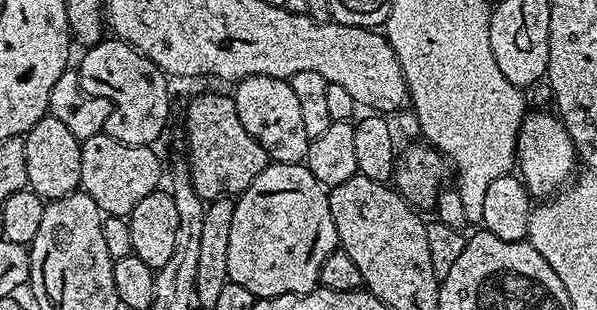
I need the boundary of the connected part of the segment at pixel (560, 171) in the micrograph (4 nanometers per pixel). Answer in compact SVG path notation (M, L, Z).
M526 113L517 133L515 166L519 171L521 181L529 189L530 195L537 200L545 200L558 193L574 177L573 169L579 166L577 149L573 147L571 136L556 113Z

